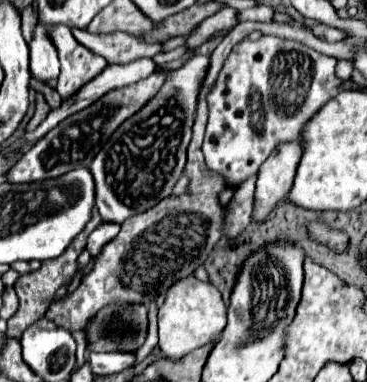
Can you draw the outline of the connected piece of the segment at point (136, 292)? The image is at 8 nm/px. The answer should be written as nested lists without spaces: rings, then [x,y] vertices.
[[[245,21],[237,23],[223,41],[217,45],[217,49],[211,55],[211,67],[203,79],[203,87],[199,93],[199,103],[197,103],[197,113],[195,113],[195,123],[193,123],[193,139],[189,145],[189,155],[187,155],[187,165],[185,165],[185,175],[191,179],[189,193],[181,197],[167,197],[159,201],[155,207],[151,207],[145,213],[133,215],[121,225],[119,235],[103,247],[103,251],[97,255],[97,263],[89,275],[83,277],[81,285],[77,287],[75,293],[69,297],[63,297],[61,301],[51,303],[47,311],[47,319],[59,323],[67,331],[85,331],[87,321],[105,305],[109,303],[145,303],[149,305],[161,291],[167,291],[173,283],[179,279],[185,279],[193,275],[193,271],[203,265],[211,249],[221,237],[221,225],[223,225],[223,209],[217,201],[217,195],[227,187],[227,181],[223,175],[207,169],[203,153],[201,153],[201,143],[205,135],[205,125],[207,125],[207,101],[205,97],[209,95],[229,51],[233,49],[235,43],[239,43],[247,33],[259,31],[265,35],[277,35],[281,39],[293,39],[301,41],[307,47],[331,55],[335,59],[347,59],[351,61],[351,51],[347,51],[345,43],[327,43],[321,41],[311,33],[311,29],[305,23],[299,21],[287,21],[287,23],[257,23],[257,21]]]

